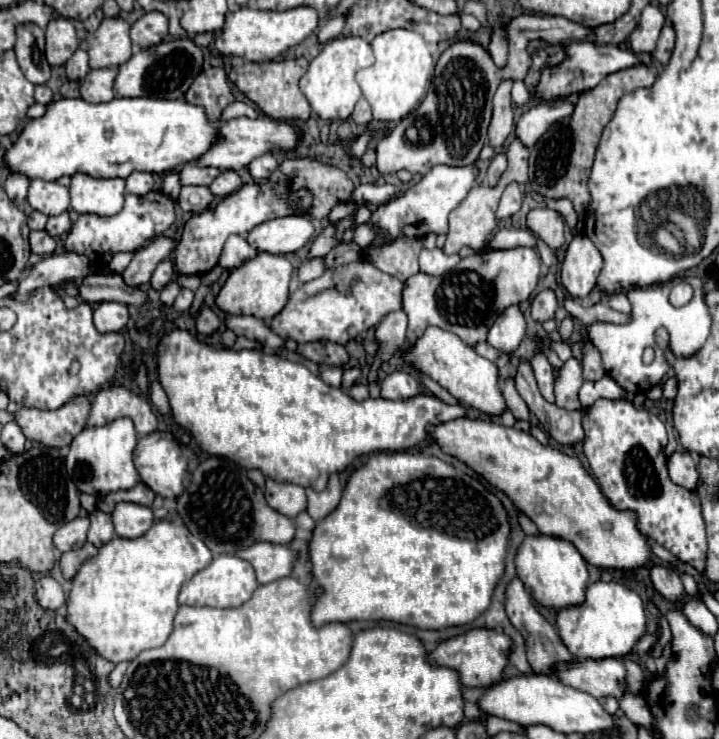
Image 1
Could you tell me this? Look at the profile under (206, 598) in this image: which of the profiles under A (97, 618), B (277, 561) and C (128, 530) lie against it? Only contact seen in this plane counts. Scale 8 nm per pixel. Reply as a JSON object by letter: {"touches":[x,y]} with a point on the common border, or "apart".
{"A":{"touches":[190,578]},"B":{"touches":[250,565]},"C":"apart"}

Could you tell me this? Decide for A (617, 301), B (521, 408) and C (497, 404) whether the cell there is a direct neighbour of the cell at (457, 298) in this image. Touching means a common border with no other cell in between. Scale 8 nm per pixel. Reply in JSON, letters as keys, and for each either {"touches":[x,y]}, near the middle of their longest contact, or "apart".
{"A":"apart","B":"apart","C":{"touches":[448,331]}}

